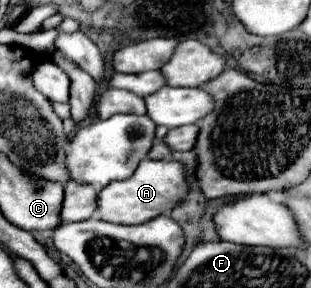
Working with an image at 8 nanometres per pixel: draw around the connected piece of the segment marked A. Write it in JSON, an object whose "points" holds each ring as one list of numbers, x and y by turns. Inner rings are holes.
{"points":[[142,160,126,180,114,180,98,194,98,216,116,224,144,224,160,214,168,214,188,194,184,164,176,160]]}

